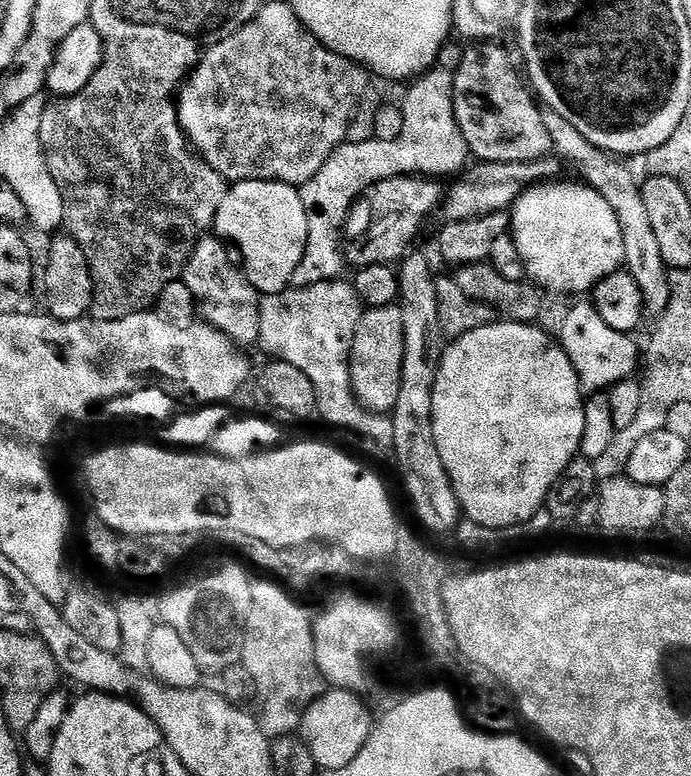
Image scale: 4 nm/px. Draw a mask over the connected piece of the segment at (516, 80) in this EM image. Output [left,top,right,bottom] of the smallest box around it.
[454,42,553,162]

